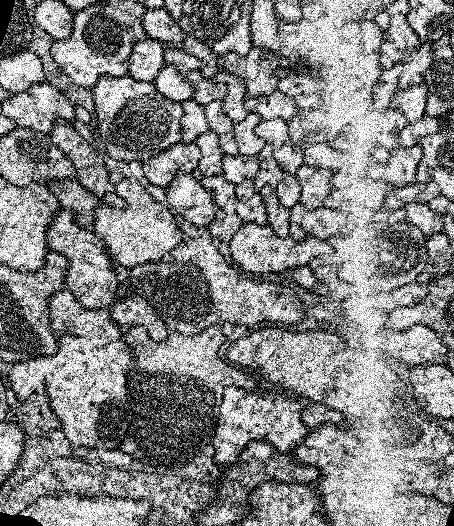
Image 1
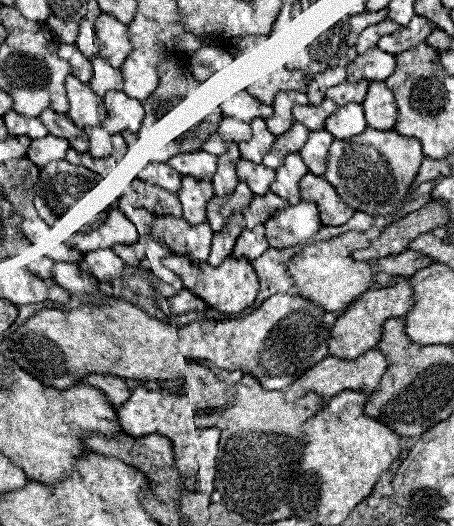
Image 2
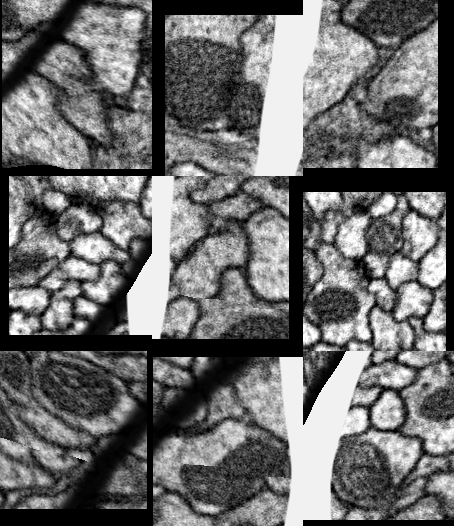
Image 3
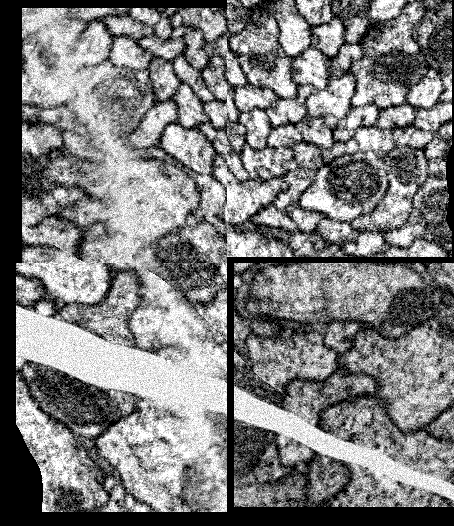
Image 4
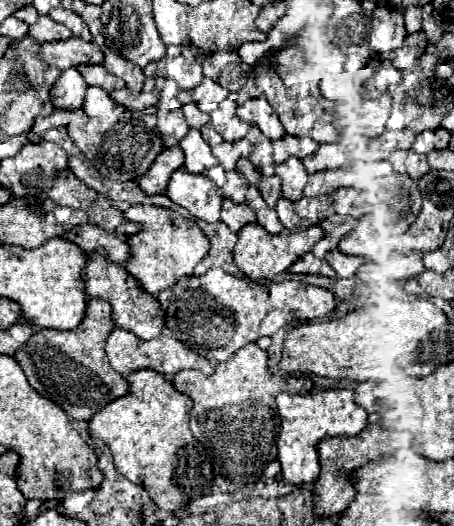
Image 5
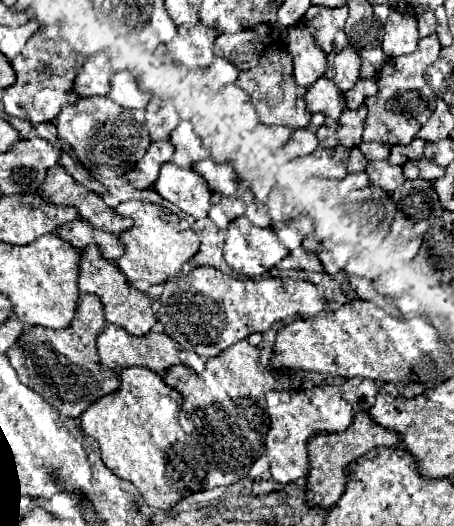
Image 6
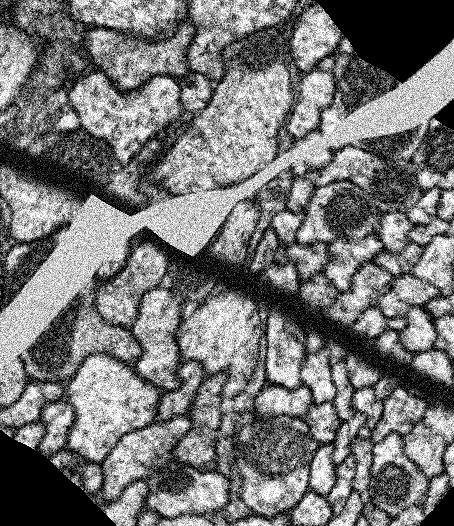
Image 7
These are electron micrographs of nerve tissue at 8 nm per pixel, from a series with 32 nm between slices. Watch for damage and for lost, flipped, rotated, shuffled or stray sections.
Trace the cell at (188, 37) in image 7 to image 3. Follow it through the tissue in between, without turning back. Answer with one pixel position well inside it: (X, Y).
(58, 64)

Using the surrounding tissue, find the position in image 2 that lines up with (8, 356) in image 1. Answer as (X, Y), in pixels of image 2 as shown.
(410, 429)

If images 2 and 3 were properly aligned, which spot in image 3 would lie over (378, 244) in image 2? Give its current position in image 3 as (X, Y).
(215, 185)

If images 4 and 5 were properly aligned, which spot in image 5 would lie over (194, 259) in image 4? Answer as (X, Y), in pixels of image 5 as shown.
(204, 301)

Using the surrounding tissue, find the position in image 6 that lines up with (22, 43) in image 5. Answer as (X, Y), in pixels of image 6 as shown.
(49, 29)

